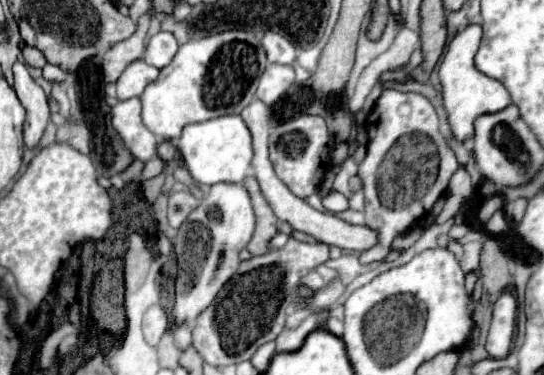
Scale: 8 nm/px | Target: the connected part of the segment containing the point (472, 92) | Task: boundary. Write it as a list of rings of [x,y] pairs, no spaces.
[[[469,25],[465,29],[461,29],[457,33],[457,37],[449,43],[445,59],[439,67],[443,105],[445,105],[445,111],[447,111],[449,127],[451,127],[453,137],[457,141],[467,141],[467,139],[473,137],[473,121],[479,115],[497,113],[511,103],[511,97],[509,97],[507,89],[499,81],[495,81],[495,79],[491,79],[491,77],[487,77],[487,75],[483,75],[475,69],[473,57],[479,49],[479,41],[481,41],[481,27],[479,25]]]

